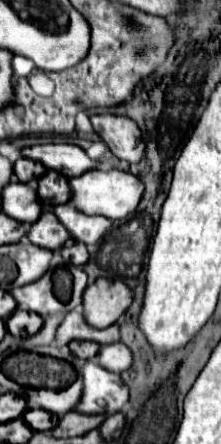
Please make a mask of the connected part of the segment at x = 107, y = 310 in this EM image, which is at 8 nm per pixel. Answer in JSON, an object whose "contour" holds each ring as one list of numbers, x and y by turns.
{"contour":[[98,278,84,292,84,320,92,328,108,328,112,326,130,306,132,292,120,280]]}

